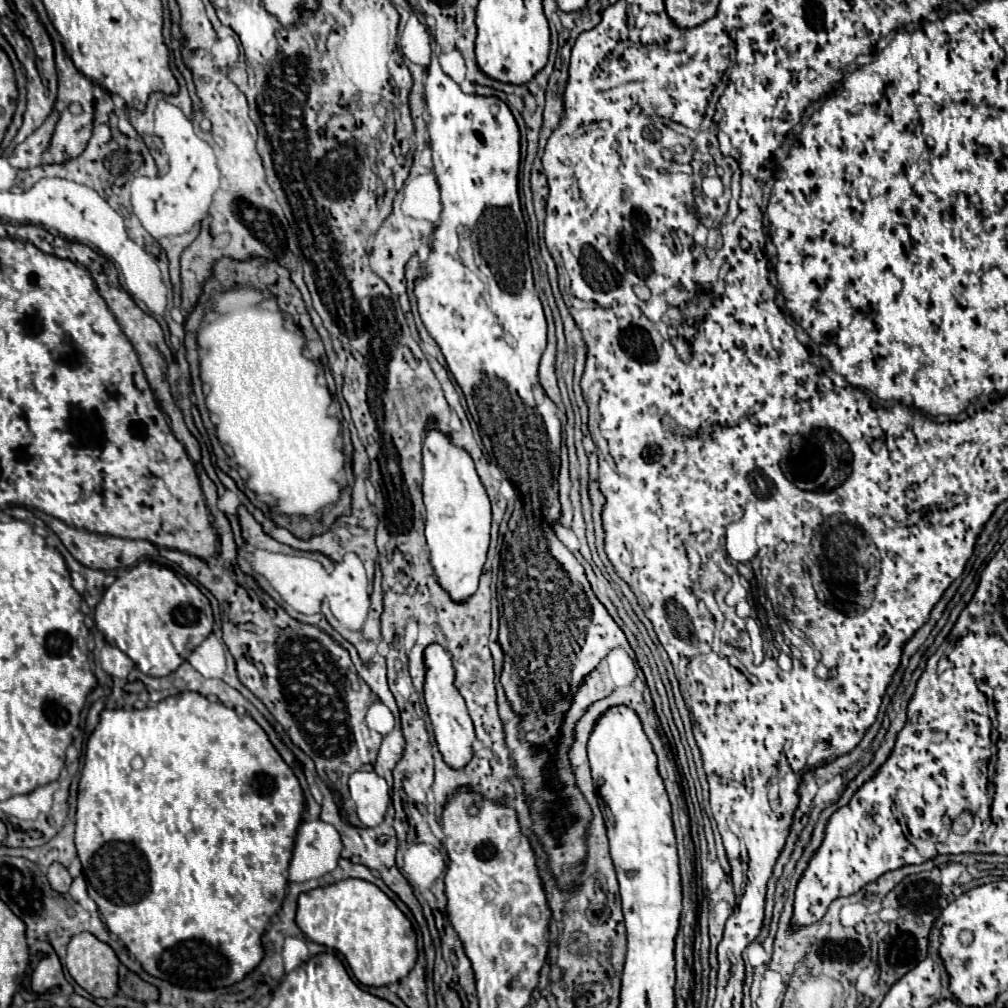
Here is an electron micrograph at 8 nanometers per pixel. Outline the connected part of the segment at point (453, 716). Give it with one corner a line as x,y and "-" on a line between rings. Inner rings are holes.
432,642
424,650
424,666
426,666
426,680
424,680
424,700
428,706
428,716
432,720
438,748
452,768
464,768
472,758
472,742
474,742
474,726
466,712
464,698
458,694
458,688
454,686
454,666
450,652
440,646
438,642

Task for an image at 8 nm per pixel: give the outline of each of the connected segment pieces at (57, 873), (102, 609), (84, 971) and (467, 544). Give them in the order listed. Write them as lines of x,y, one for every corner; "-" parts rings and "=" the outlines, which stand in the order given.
54,862
50,868
48,868
48,882
50,886
56,890
56,892
68,892
70,884
72,884
72,878
70,878
70,872
60,864
60,862
=
144,560
116,578
96,604
96,626
110,646
120,648
148,676
168,676
212,632
208,598
192,584
184,584
170,568
=
88,932
74,936
68,944
66,968
92,996
112,998
118,992
118,966
114,950
=
428,420
426,436
422,444
424,458
424,504
426,504
426,542
430,560
438,576
440,586
462,602
478,588
478,578
486,560
490,544
490,500
476,474
470,454
456,446
448,434
444,434
436,420

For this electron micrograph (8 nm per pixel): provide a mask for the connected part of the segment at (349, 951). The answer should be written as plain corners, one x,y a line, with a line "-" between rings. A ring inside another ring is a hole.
342,880
300,894
296,924
316,944
340,952
364,986
388,986
404,978
416,962
416,932
398,906
366,880

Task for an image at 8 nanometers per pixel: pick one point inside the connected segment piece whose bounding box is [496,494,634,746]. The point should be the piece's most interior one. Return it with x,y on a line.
553,630

